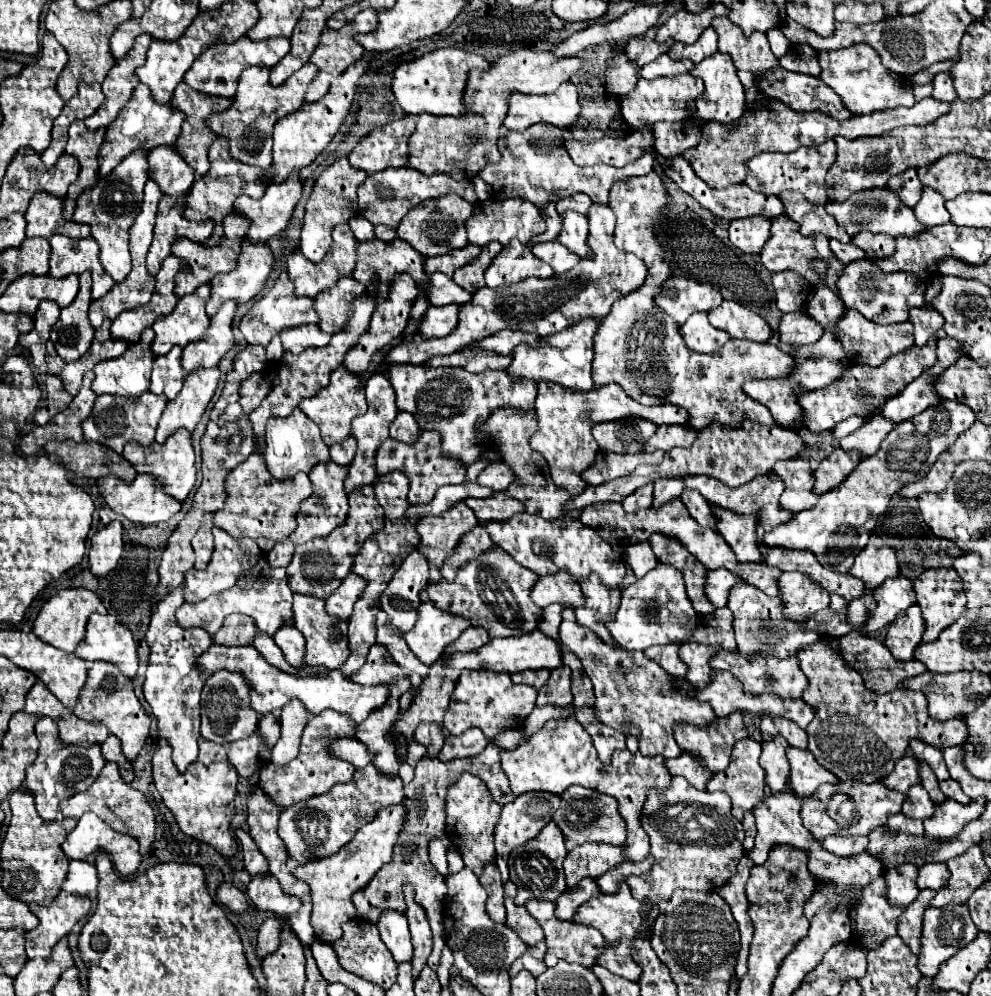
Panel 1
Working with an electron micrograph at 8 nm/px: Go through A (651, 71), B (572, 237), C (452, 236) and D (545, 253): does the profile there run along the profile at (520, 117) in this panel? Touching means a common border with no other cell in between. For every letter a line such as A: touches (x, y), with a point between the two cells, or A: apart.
A: apart
B: apart
C: apart
D: apart

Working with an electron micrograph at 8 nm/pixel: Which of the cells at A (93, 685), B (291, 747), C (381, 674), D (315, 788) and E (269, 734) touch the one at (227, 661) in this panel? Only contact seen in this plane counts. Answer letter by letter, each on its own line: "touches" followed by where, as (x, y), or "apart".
A: apart
B: touches (300, 703)
C: touches (365, 685)
D: touches (337, 712)
E: touches (267, 713)

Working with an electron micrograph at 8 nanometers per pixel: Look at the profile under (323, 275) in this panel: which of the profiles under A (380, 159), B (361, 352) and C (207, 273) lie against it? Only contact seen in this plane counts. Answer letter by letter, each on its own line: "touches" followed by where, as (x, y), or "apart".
A: apart
B: apart
C: apart

